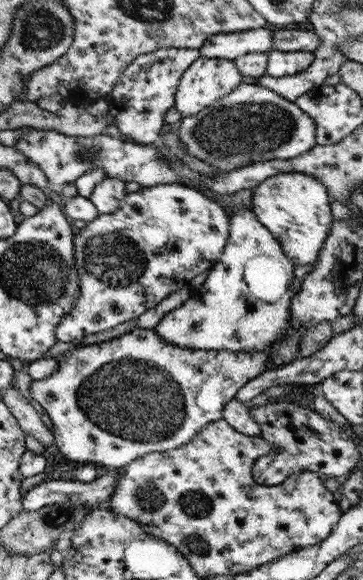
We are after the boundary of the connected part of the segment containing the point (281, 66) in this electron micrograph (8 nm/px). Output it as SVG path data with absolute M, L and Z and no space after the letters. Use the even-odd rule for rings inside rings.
M271 49L266 59L266 74L276 78L294 76L307 69L313 58L310 51L275 51Z

